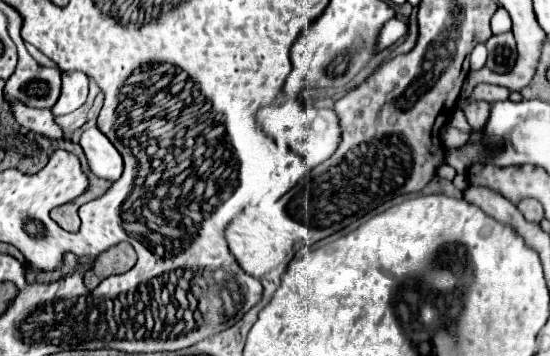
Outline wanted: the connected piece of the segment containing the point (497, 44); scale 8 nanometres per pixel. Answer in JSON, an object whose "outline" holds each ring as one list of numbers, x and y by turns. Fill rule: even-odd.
{"outline":[[512,32,506,34,496,34,486,42,488,48,488,62,486,66,492,72,510,72,514,62,516,62,516,42]]}

